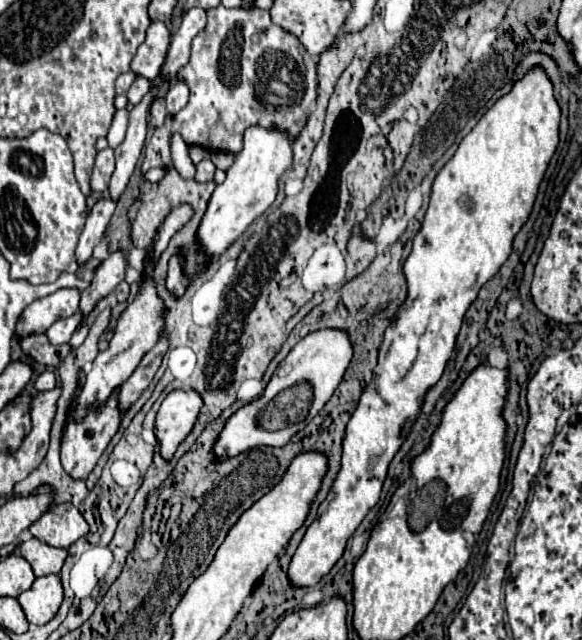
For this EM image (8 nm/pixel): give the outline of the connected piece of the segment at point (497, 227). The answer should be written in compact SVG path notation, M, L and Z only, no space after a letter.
M533 65L511 87L511 91L501 99L497 99L495 105L479 119L479 123L471 129L471 133L459 143L455 155L437 173L425 221L413 239L413 251L403 267L409 295L405 303L399 307L397 317L385 331L373 381L365 387L357 403L357 409L351 421L347 423L347 433L343 439L341 471L327 499L319 505L319 517L309 525L301 545L297 547L291 559L289 581L293 587L317 585L343 555L347 539L355 533L355 529L365 519L369 509L377 505L389 463L403 445L407 419L419 417L427 391L441 379L443 369L455 349L457 333L463 323L465 311L475 301L479 289L507 261L513 237L517 235L517 231L523 227L523 223L531 213L539 183L559 145L559 121L561 121L561 107L555 99L553 83L541 65Z

